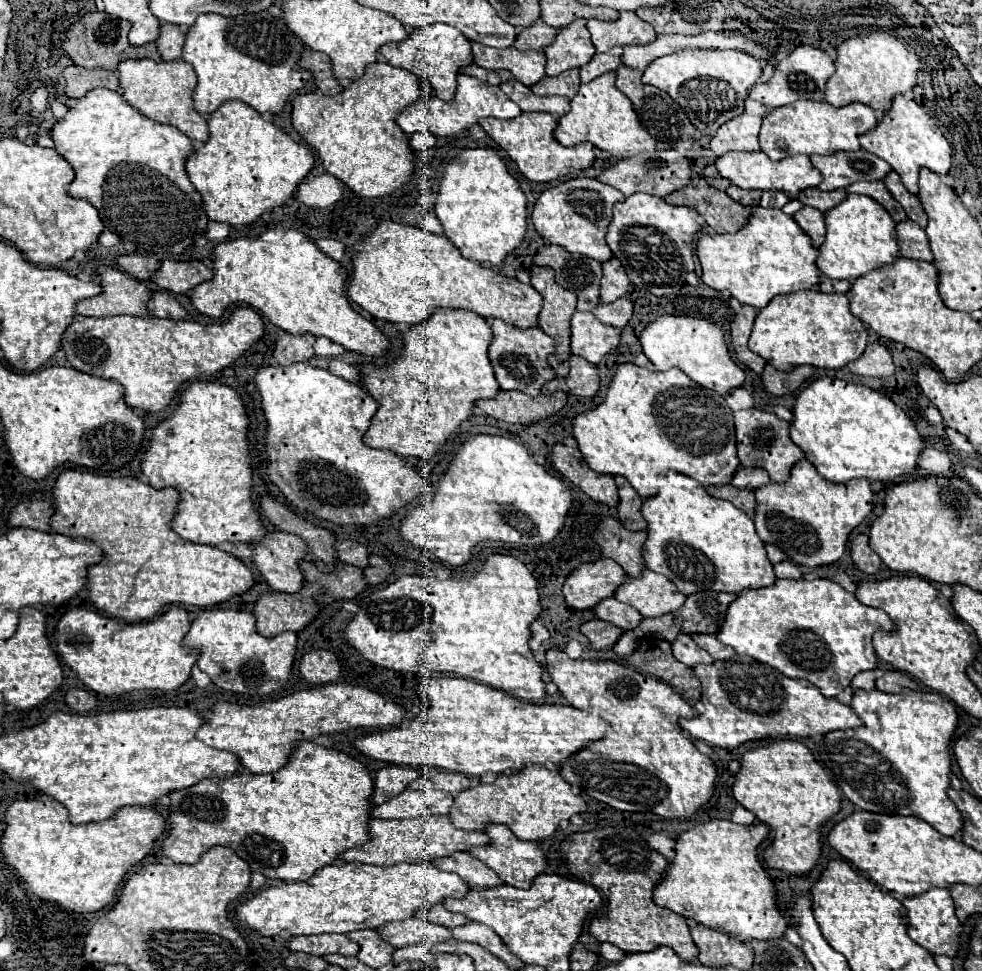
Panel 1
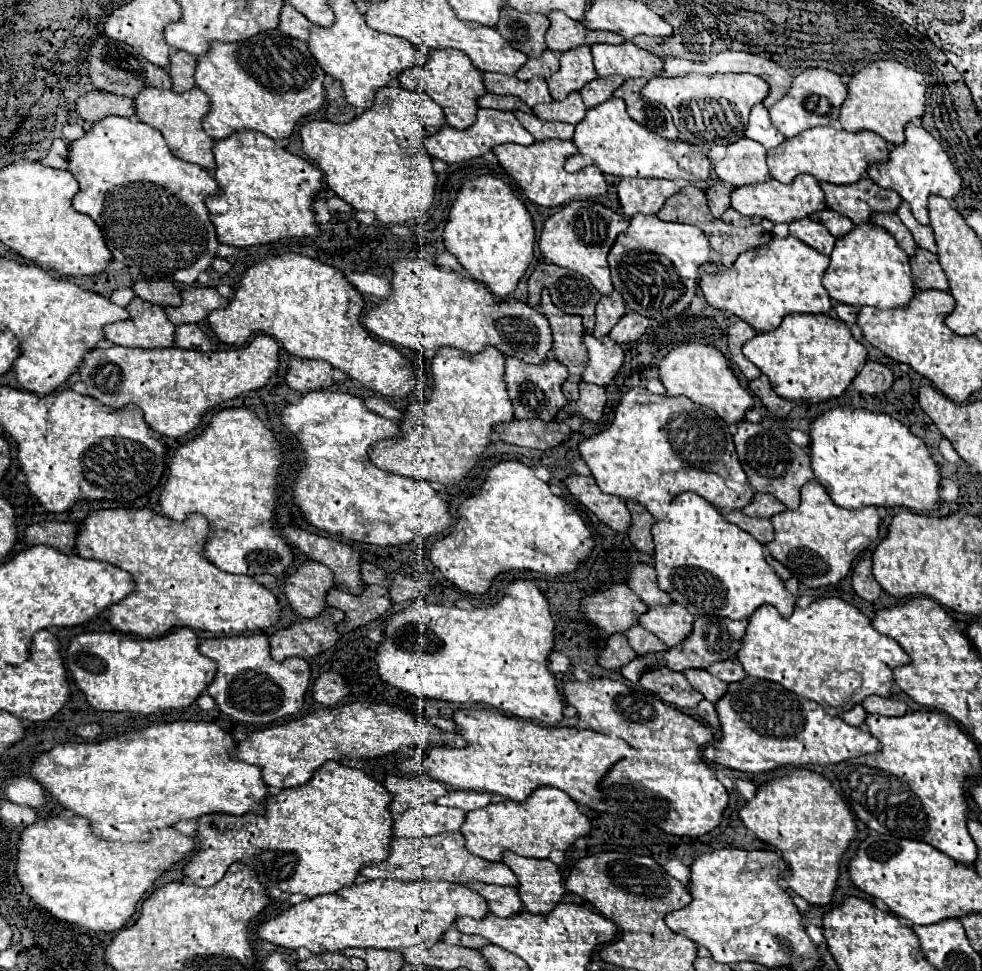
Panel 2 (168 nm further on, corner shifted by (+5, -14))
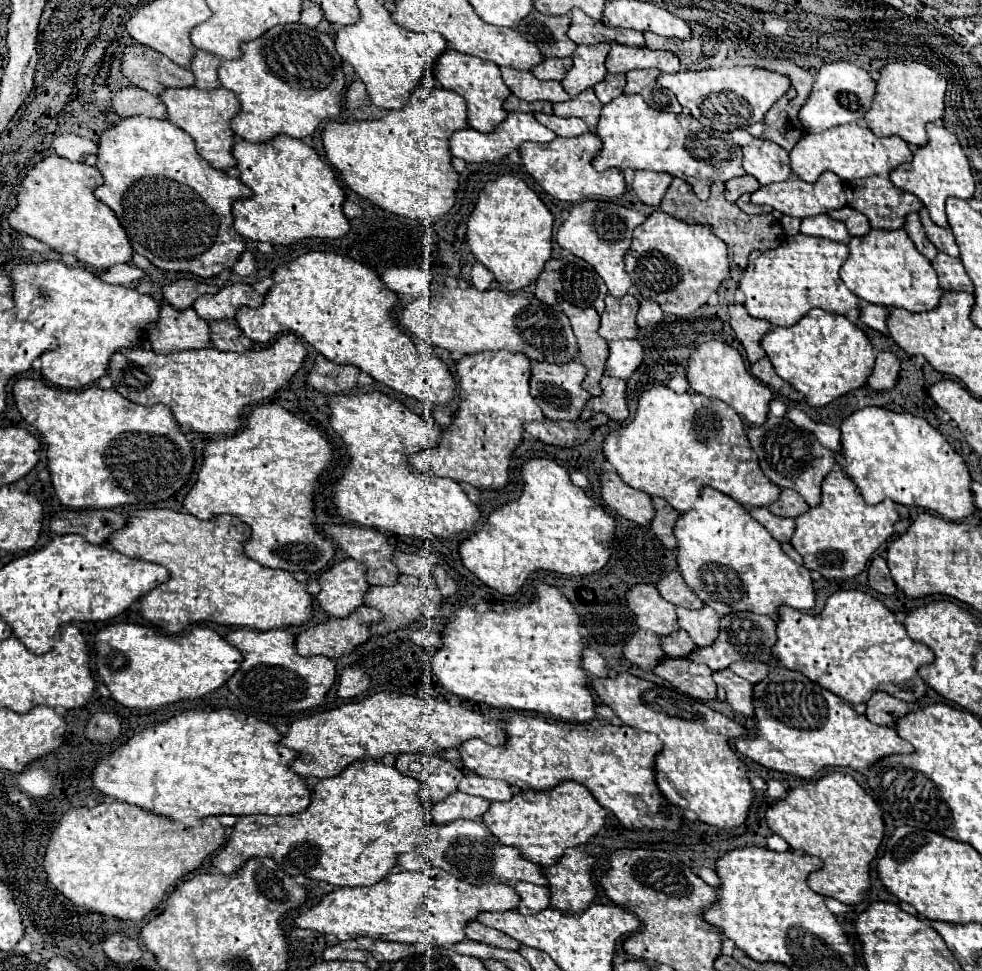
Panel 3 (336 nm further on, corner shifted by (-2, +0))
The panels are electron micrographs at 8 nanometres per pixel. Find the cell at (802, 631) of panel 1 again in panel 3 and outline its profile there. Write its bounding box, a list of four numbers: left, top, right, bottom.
[774,591,934,705]

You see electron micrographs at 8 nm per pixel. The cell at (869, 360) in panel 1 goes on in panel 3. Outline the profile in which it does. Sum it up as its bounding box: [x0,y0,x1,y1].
[868,351,900,391]

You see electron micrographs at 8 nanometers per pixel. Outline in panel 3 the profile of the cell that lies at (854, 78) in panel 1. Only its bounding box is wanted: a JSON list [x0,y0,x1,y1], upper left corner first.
[864,61,948,147]

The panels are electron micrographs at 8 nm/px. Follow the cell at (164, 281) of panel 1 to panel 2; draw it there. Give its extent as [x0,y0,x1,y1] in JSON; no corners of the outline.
[165,287,227,323]

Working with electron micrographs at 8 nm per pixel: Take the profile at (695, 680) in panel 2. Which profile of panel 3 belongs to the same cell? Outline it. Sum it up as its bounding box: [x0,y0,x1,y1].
[714,669,754,717]

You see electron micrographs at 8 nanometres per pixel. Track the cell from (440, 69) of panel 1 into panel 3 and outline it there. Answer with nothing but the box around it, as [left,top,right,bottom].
[434,49,512,133]

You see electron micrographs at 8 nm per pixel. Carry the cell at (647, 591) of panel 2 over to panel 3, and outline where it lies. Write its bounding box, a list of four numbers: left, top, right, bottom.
[656,571,704,609]

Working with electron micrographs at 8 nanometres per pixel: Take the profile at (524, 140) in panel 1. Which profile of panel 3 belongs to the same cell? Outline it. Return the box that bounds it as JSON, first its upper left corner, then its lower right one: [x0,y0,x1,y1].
[520,133,626,203]

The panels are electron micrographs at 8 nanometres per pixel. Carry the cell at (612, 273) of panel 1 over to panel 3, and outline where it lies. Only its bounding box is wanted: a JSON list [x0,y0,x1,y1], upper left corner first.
[600,295,638,341]

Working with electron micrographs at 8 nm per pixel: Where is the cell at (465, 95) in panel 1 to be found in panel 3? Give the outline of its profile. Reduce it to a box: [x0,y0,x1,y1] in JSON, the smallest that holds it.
[450,113,556,163]

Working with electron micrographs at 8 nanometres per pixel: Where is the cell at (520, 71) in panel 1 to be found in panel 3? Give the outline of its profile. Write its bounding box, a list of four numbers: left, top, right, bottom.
[502,67,572,103]

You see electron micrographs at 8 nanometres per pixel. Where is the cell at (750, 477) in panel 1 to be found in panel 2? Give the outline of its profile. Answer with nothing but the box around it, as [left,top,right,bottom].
[741,493,785,517]

